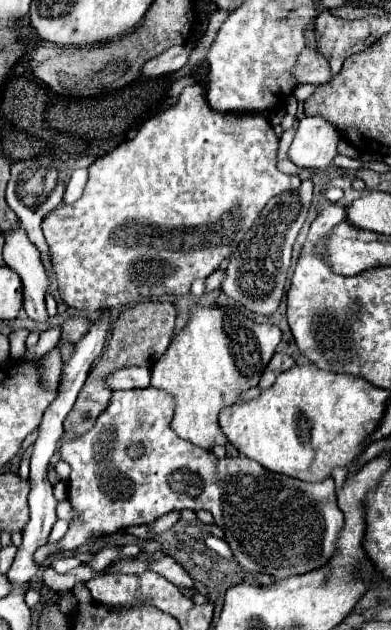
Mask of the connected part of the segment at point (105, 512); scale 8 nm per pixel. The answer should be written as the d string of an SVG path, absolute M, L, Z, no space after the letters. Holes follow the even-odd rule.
M147 387L147 389L133 389L133 391L115 391L111 395L111 403L109 407L99 415L97 423L81 437L75 437L75 439L69 439L61 445L61 459L65 463L69 463L71 467L71 475L69 475L69 481L67 481L67 499L69 503L73 505L73 509L77 511L77 519L71 523L67 535L53 543L53 549L55 553L57 551L73 551L81 545L87 545L91 543L93 539L97 537L103 537L103 535L111 535L111 533L117 533L117 531L123 531L127 527L133 527L133 525L147 525L147 523L153 523L155 519L159 519L161 515L169 513L169 511L183 511L183 509L193 509L193 511L199 511L199 509L207 509L213 513L213 519L215 519L215 525L223 529L225 533L225 539L235 555L235 561L245 569L245 571L251 571L251 573L267 573L275 579L285 579L285 577L293 577L293 575L303 575L303 573L309 573L309 571L315 571L323 565L327 565L335 551L337 551L337 541L339 541L339 533L343 529L343 523L345 523L345 517L341 513L341 509L337 507L337 497L335 497L335 485L333 485L333 479L325 479L321 483L305 483L305 481L299 481L299 479L293 479L293 477L287 477L287 475L279 475L279 473L273 473L273 471L267 471L265 467L261 467L257 461L251 461L247 457L217 457L213 451L209 449L197 449L191 441L185 441L181 437L177 437L171 429L171 419L173 419L173 395L165 393L163 389L155 389L155 387ZM135 441L141 441L143 447L145 447L145 453L139 457L139 459L131 459L127 455L127 447L129 443L135 443Z

